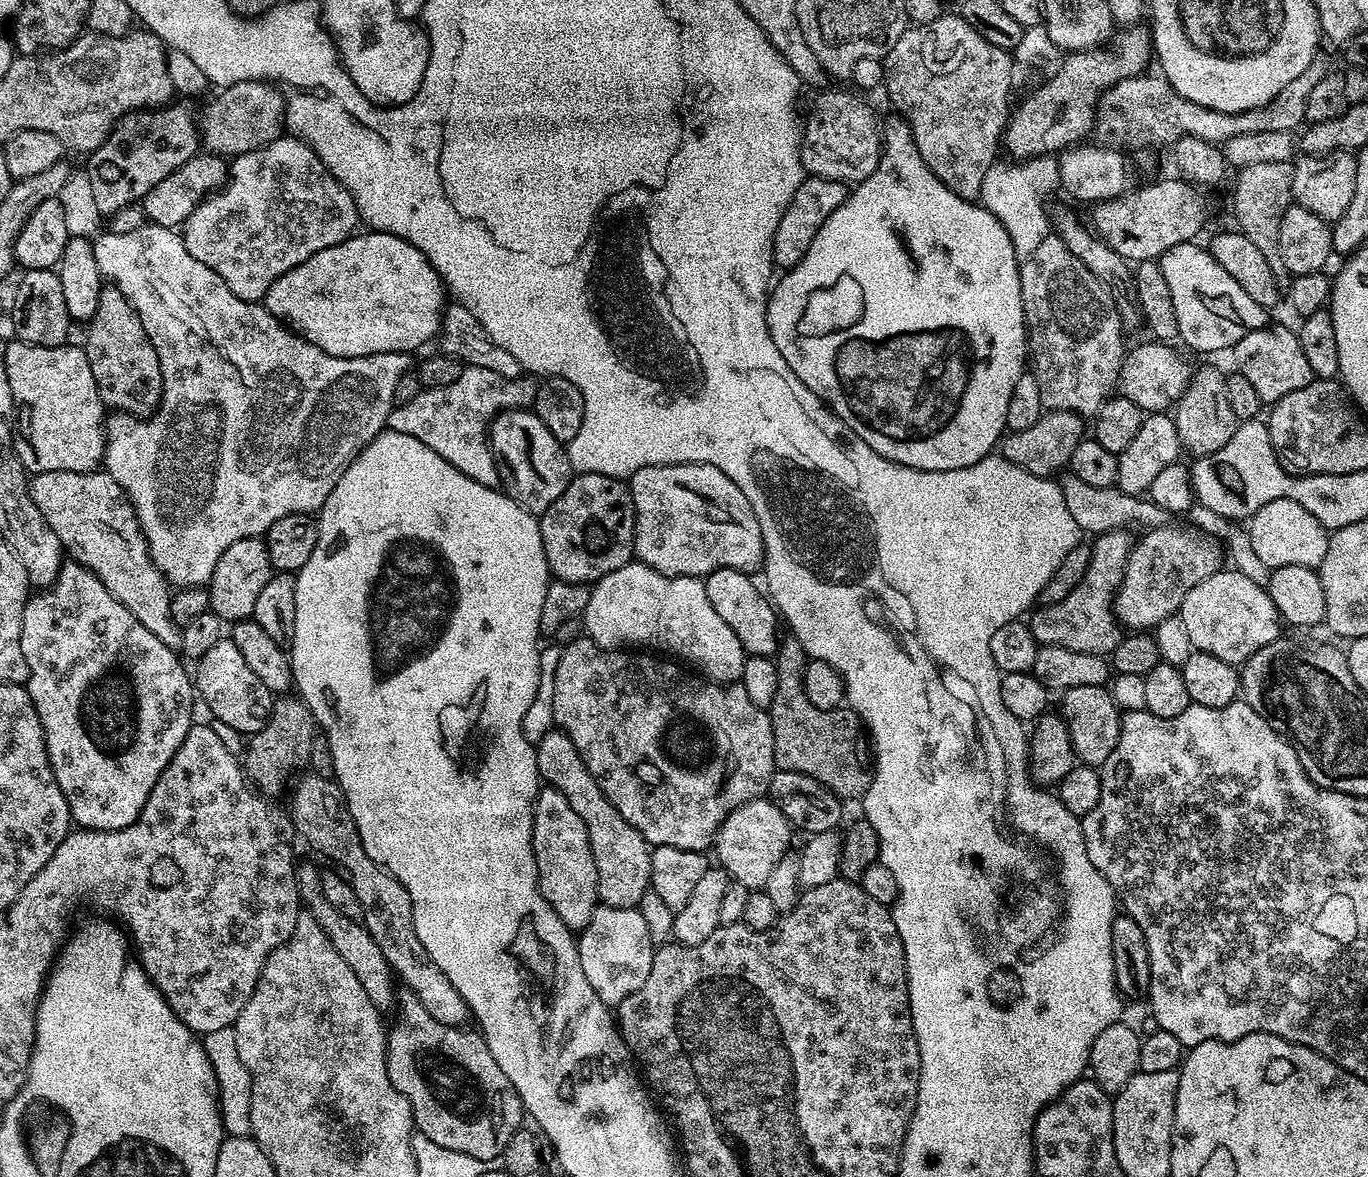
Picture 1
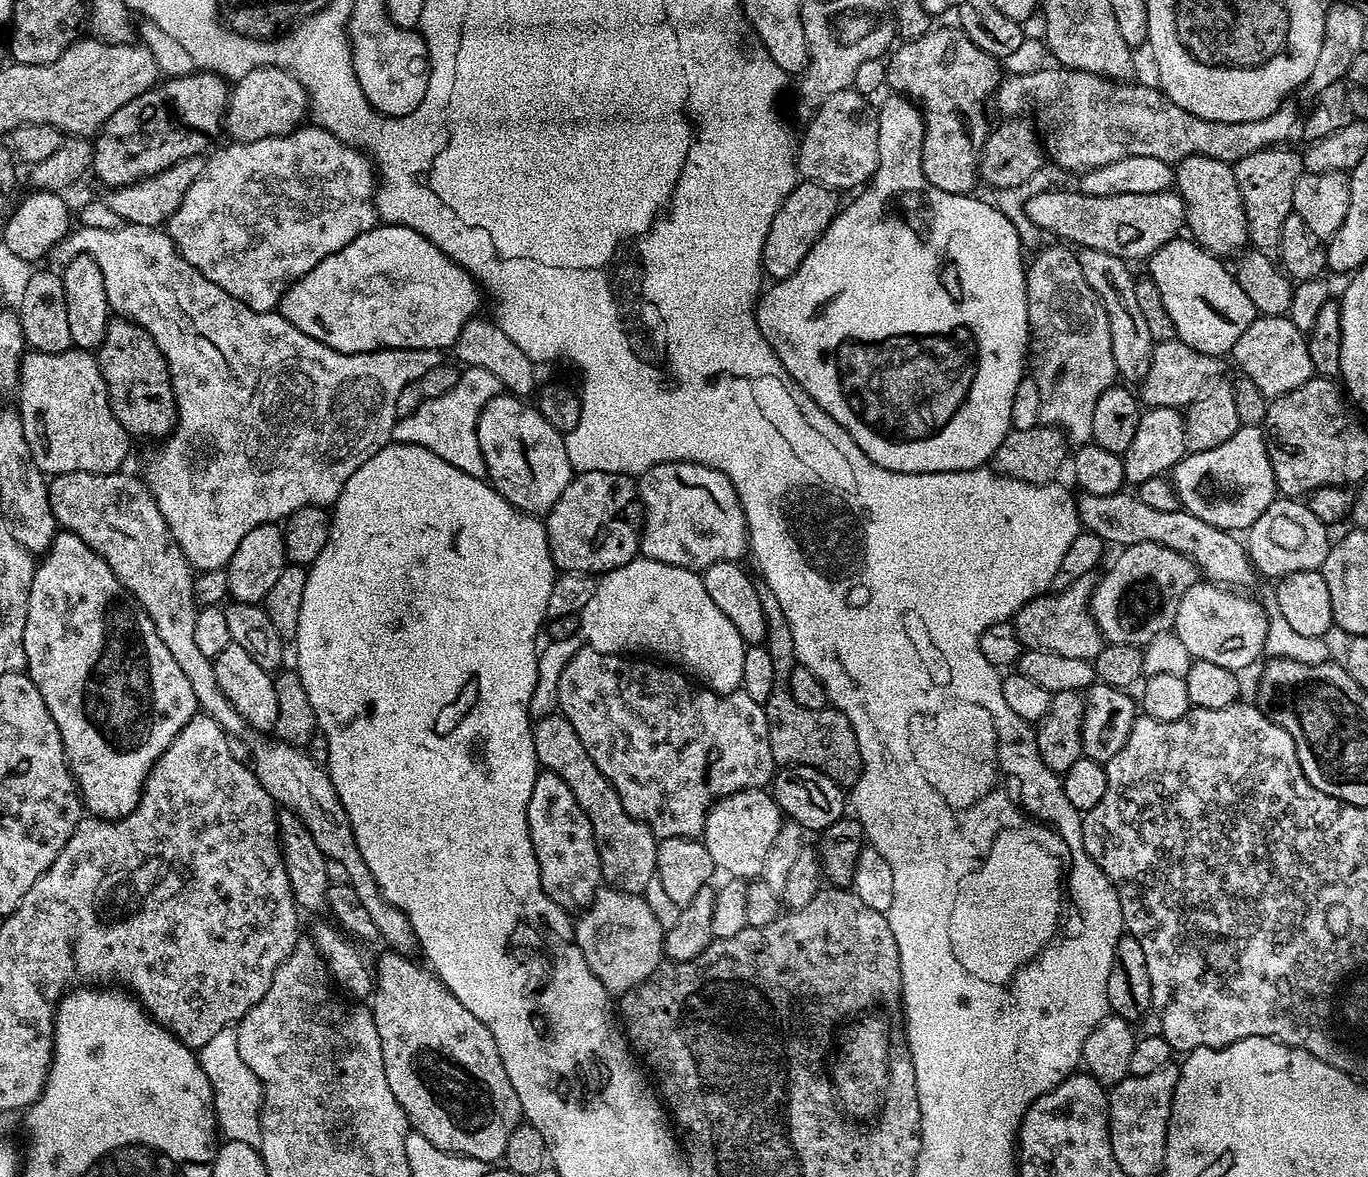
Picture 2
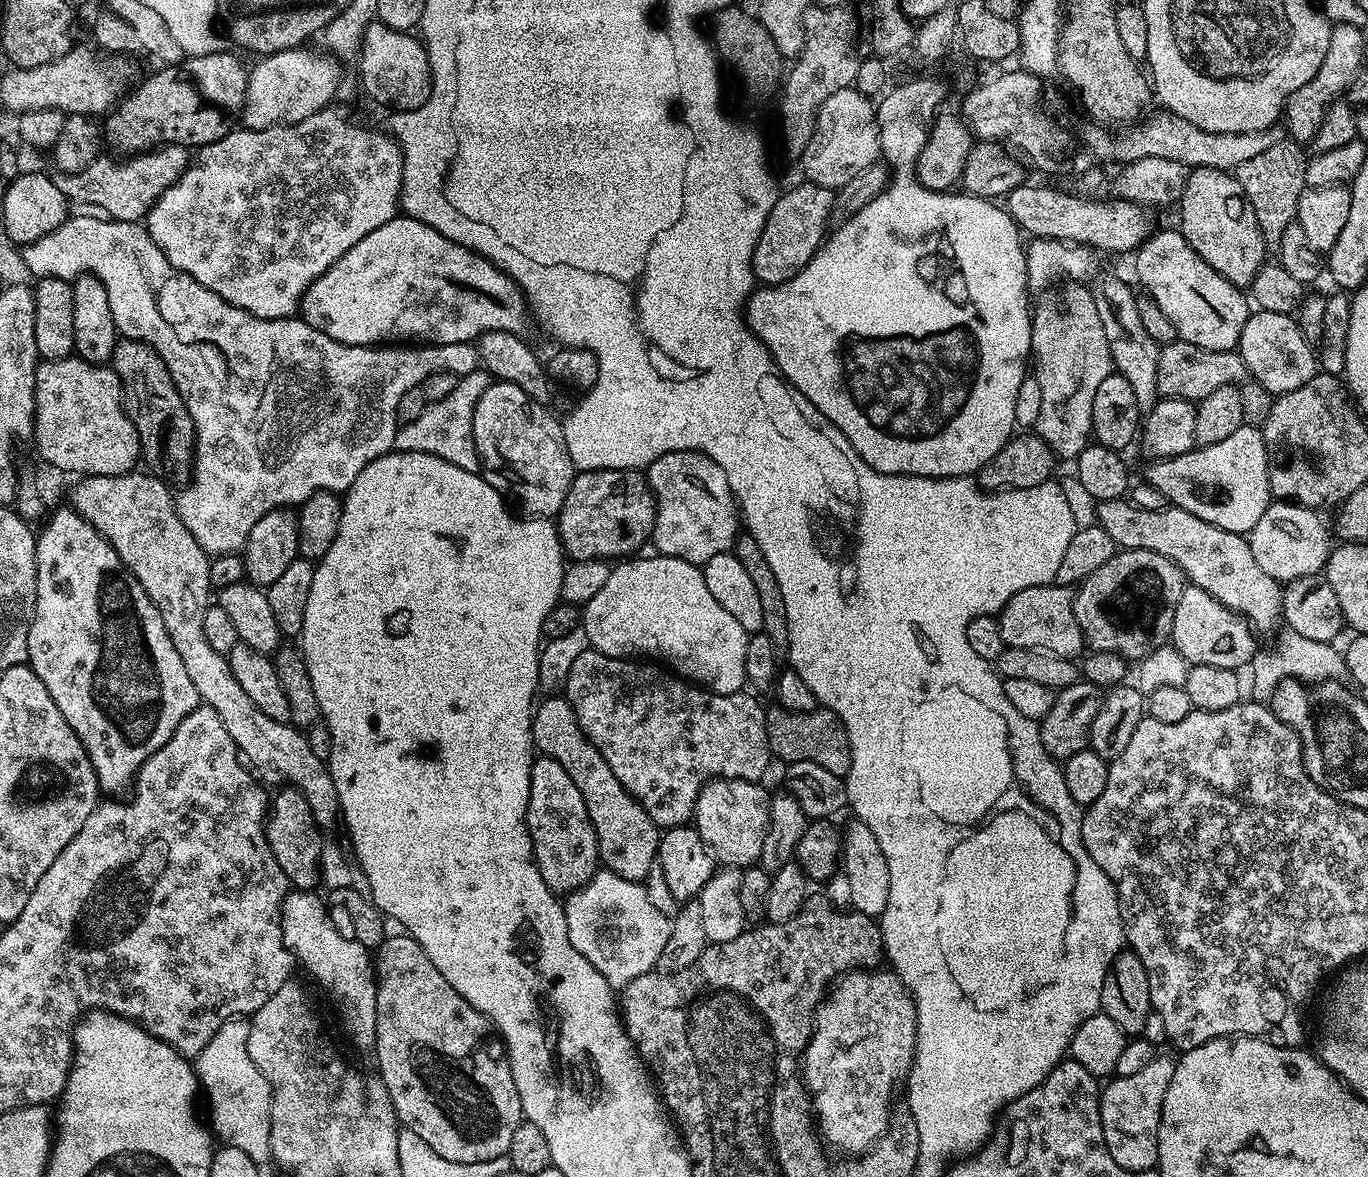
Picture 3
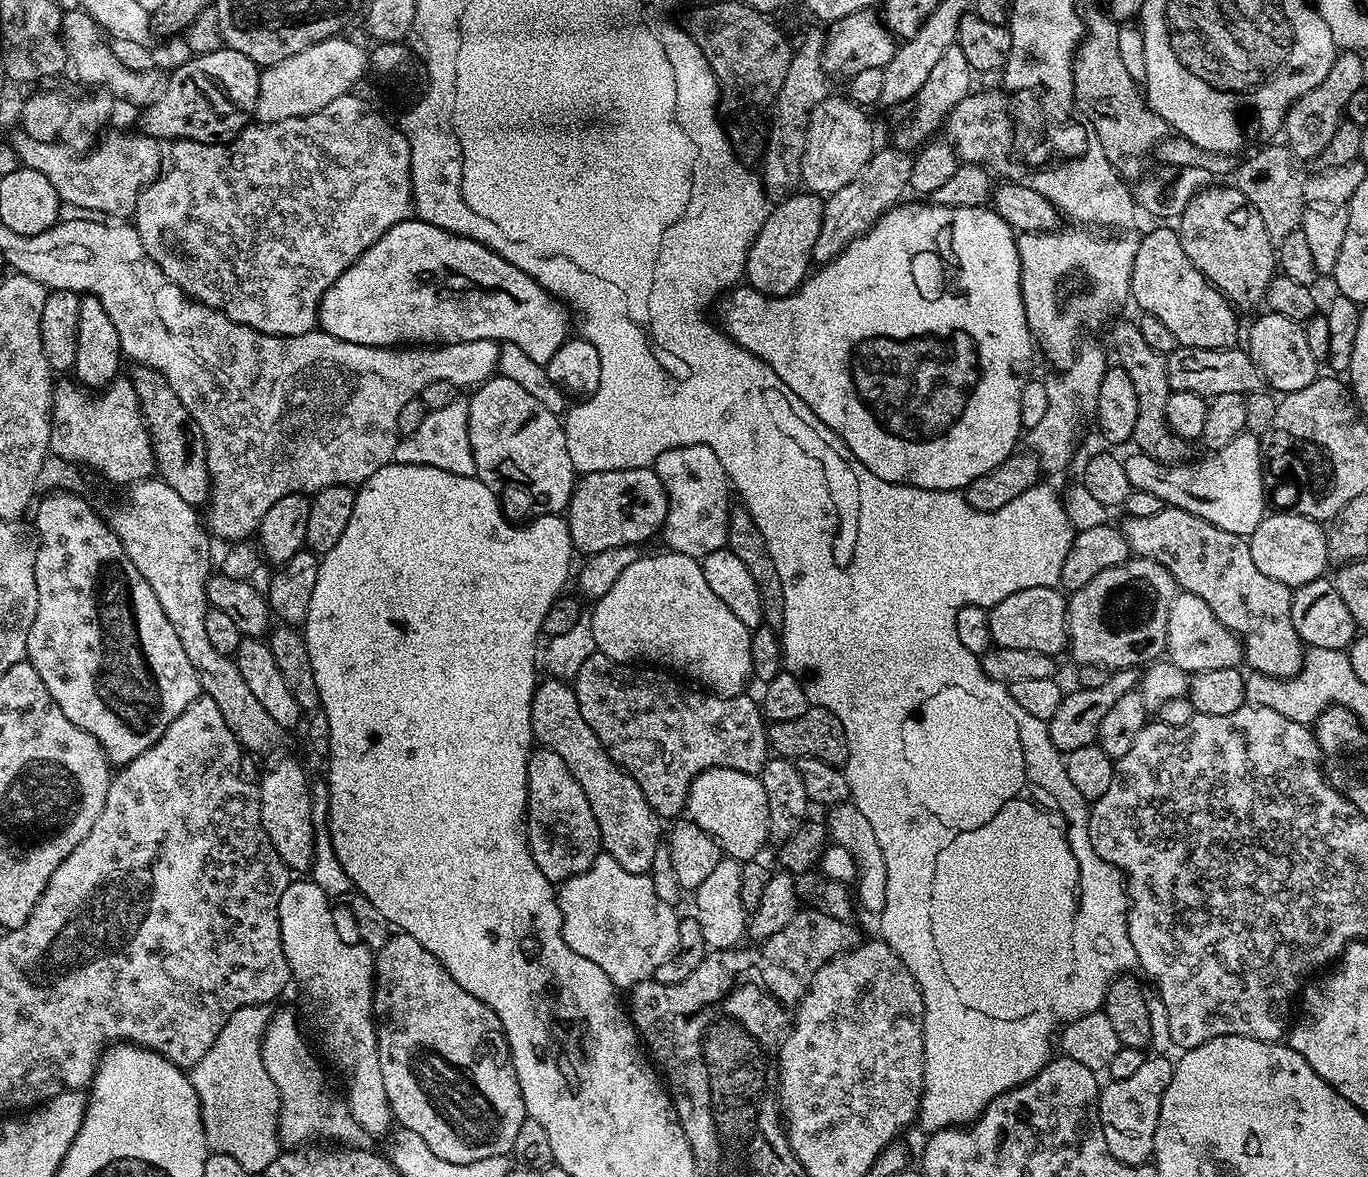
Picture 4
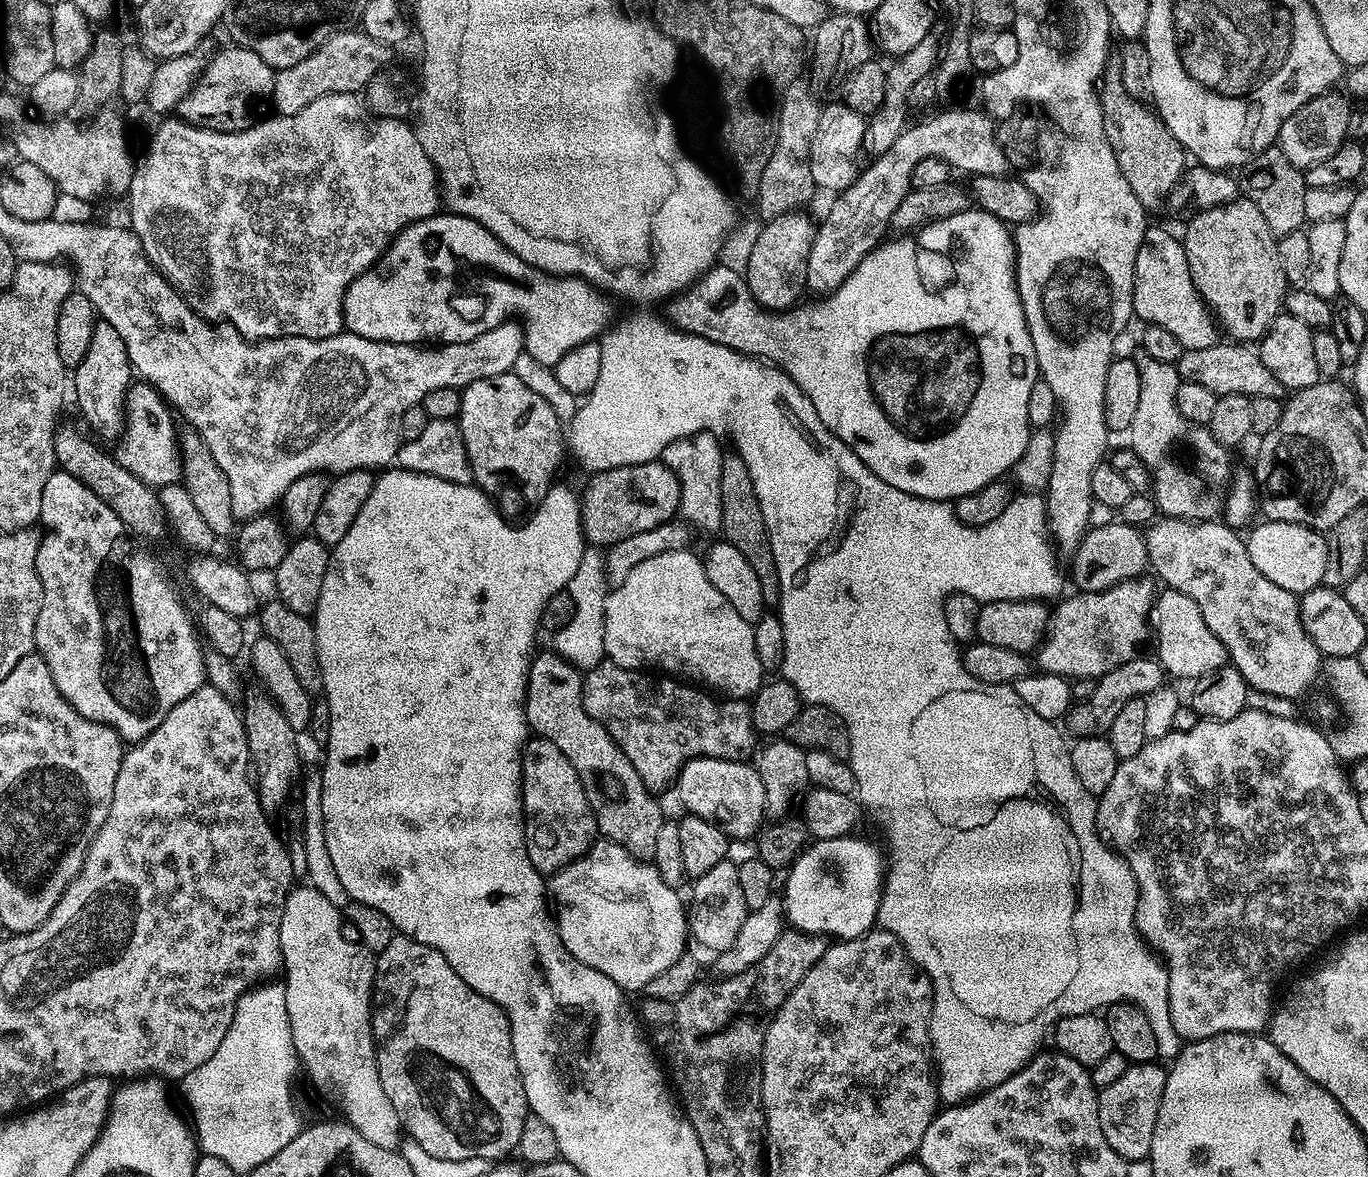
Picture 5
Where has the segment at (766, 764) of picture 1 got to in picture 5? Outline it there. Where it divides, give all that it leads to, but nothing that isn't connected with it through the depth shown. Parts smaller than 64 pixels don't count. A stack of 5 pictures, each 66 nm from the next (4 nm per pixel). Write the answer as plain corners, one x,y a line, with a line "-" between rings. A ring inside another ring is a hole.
611,662
591,665
583,681
582,702
586,714
590,714
590,718
597,720
608,731
610,738
622,750
622,754
626,754
630,766
638,770
638,778
642,778
642,782
653,794
660,794
671,780
673,783
679,777
681,768
688,761
697,760
699,756
747,761
757,751
758,733
752,725
752,709
744,700
731,698
719,700
713,698
707,691
691,683
681,682
671,675
649,674
644,670
623,668

